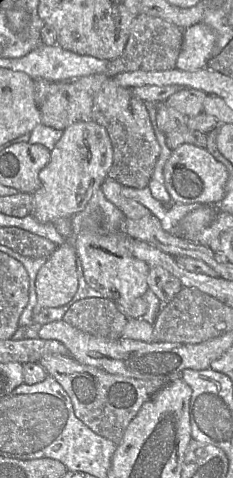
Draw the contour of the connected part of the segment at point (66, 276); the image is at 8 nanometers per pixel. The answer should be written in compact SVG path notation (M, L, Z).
M65 241L47 258L36 277L37 305L61 307L72 300L79 285L76 261L72 241Z

